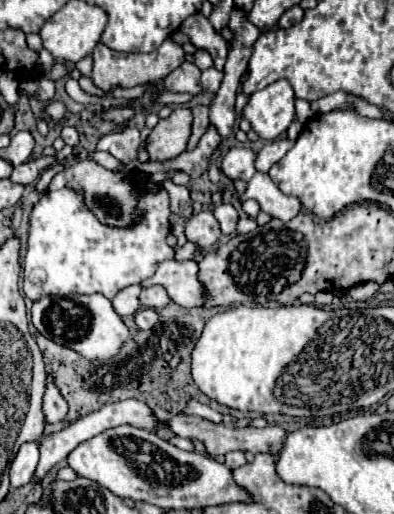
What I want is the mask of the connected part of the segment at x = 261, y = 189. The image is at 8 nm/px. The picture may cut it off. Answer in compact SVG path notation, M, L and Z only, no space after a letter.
M255 172L255 176L247 184L247 190L241 194L241 200L257 200L263 212L285 222L301 212L301 200L297 196L287 196L277 190L269 174L263 172Z

